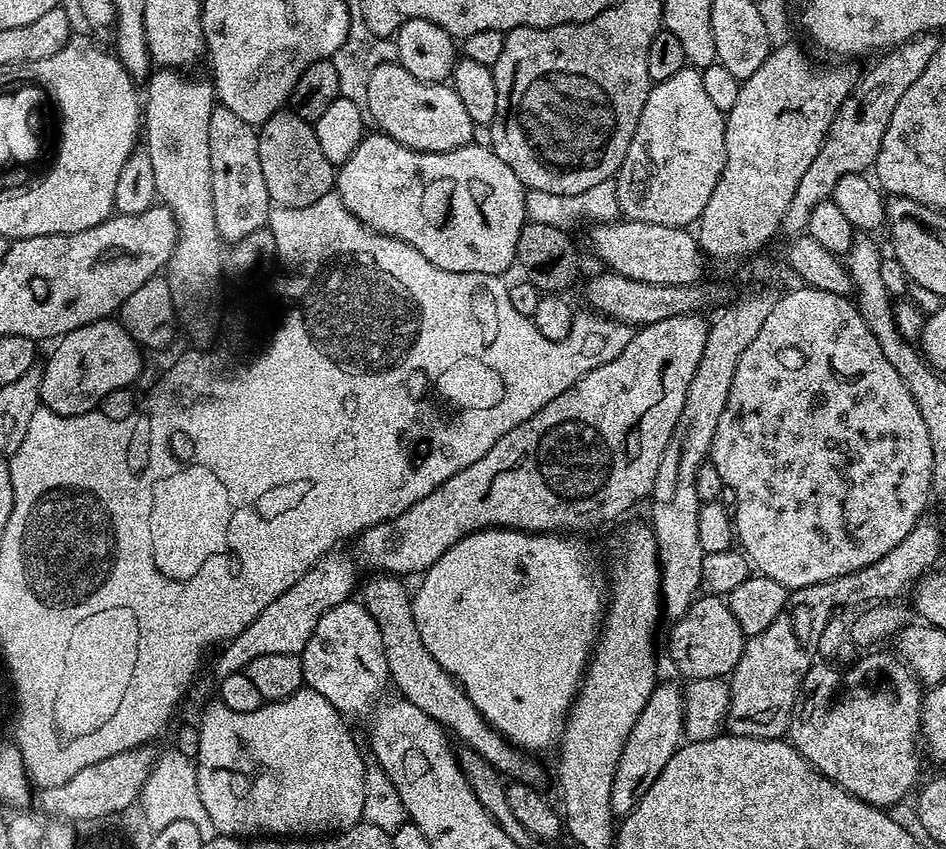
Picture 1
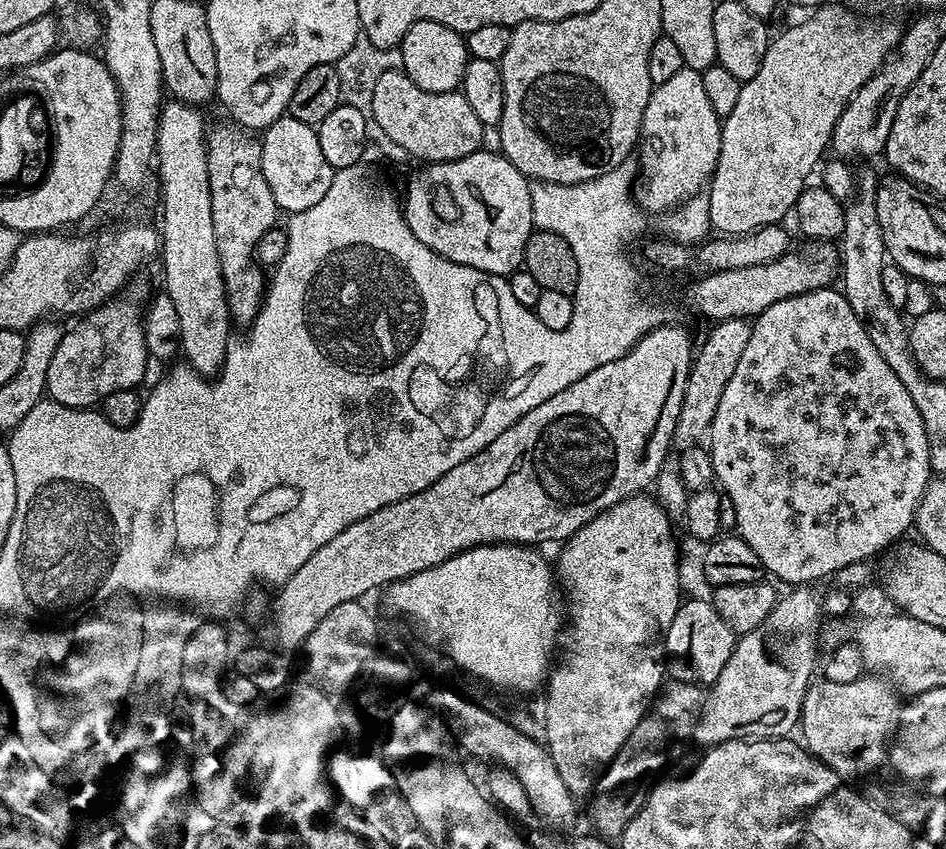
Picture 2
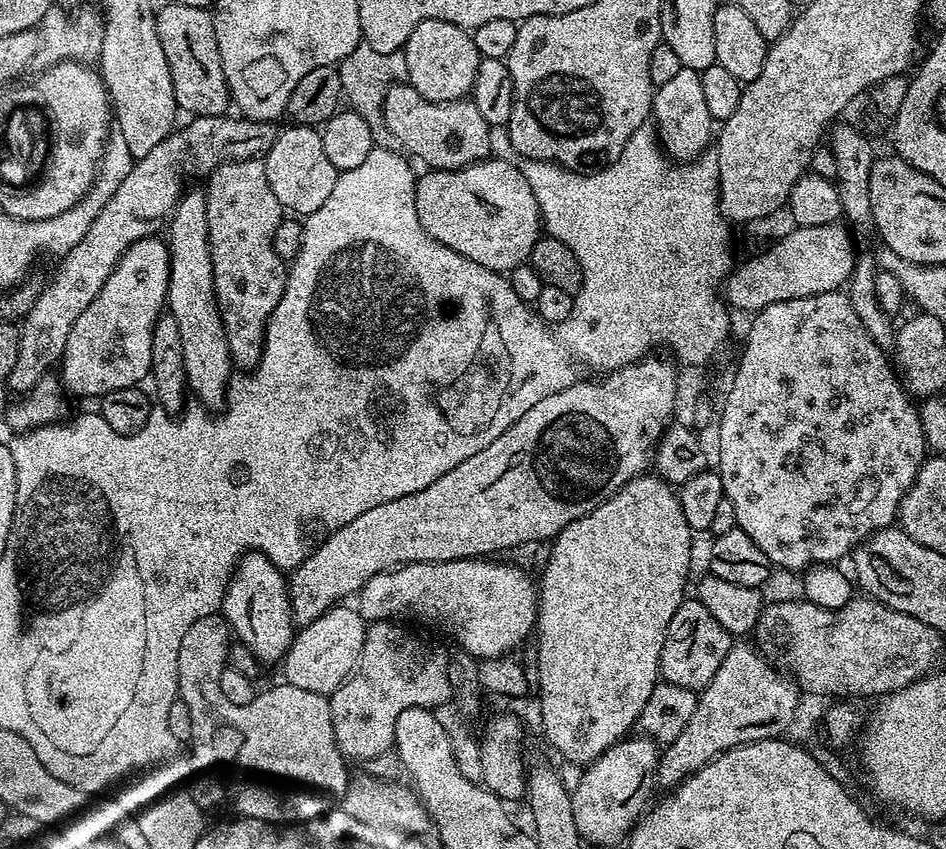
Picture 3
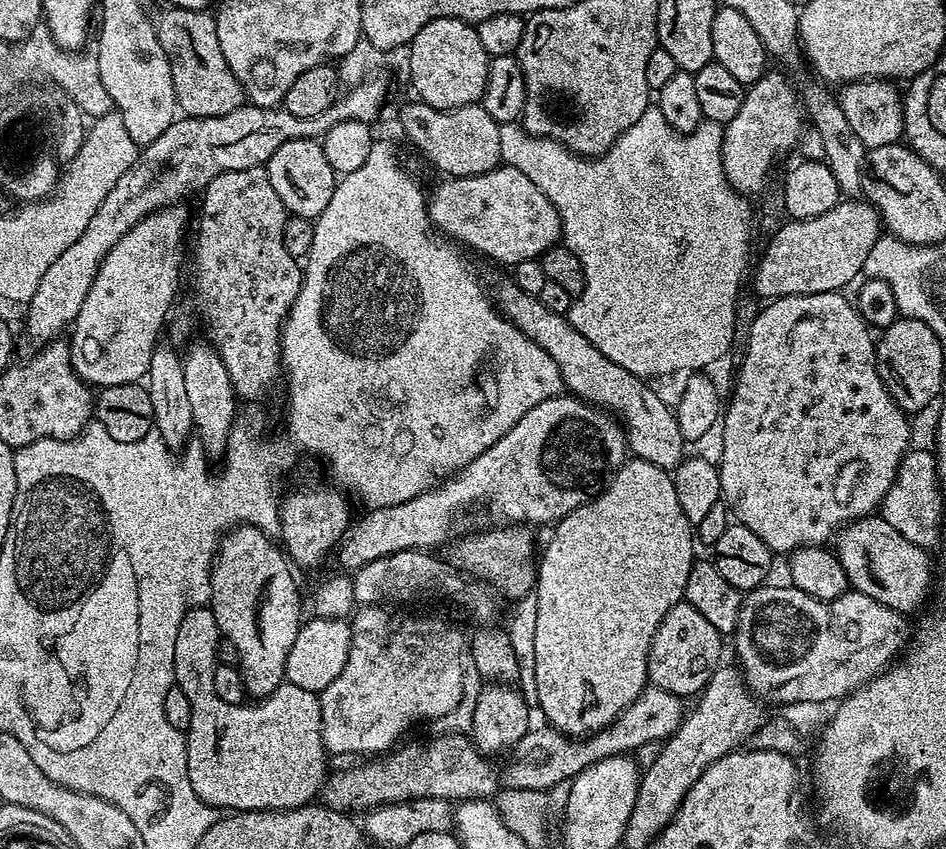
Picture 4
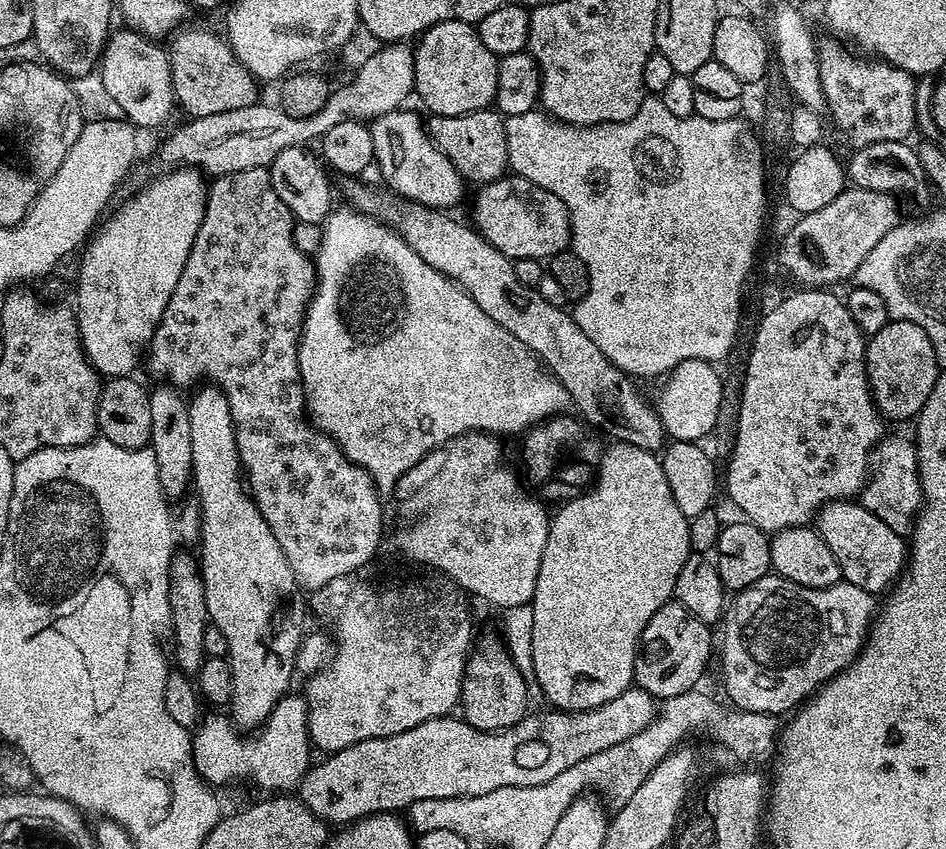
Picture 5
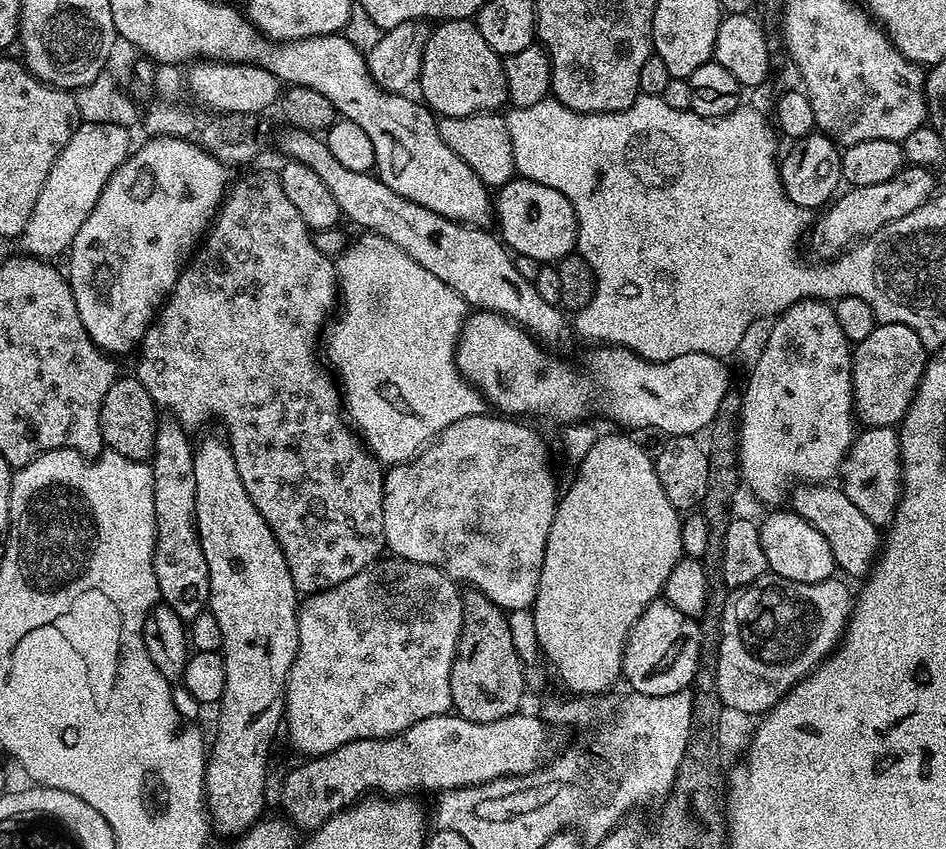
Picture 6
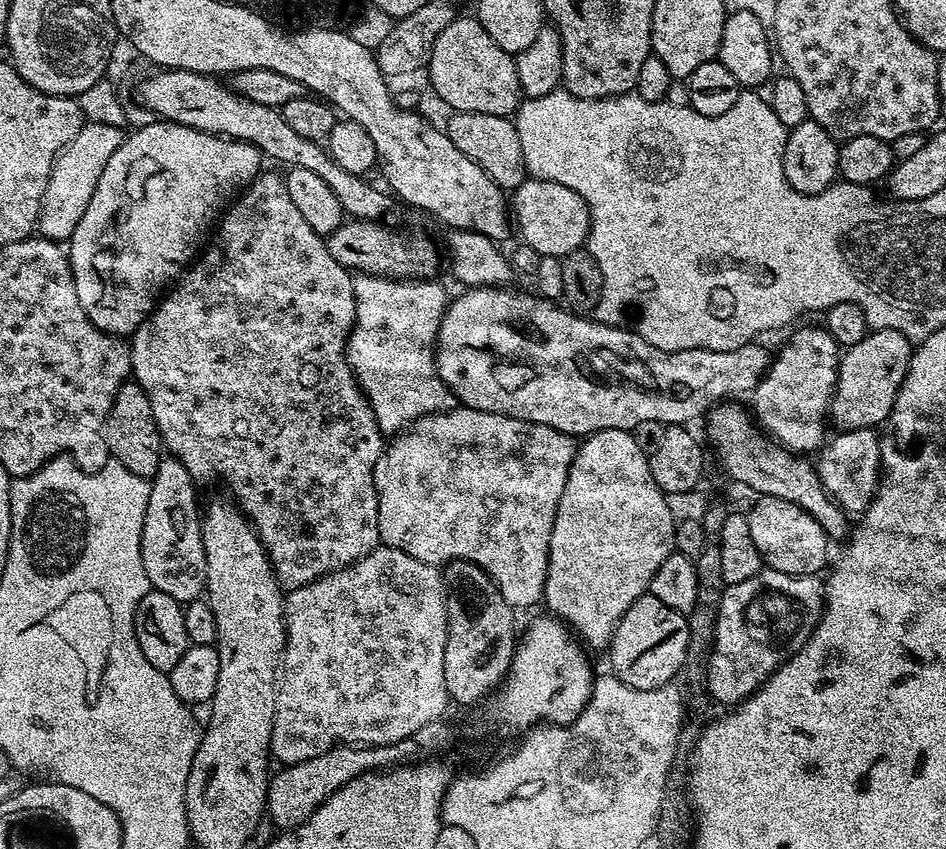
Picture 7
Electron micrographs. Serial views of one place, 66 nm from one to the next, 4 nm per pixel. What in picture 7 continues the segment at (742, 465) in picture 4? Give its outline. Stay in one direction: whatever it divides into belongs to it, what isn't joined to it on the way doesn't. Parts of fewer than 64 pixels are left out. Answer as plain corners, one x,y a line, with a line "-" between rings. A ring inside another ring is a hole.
824,327
800,328
781,346
780,353
773,358
764,377
751,389
750,408
756,423
788,451
812,454
824,447
824,420
826,424
840,373
841,355
840,345
830,338

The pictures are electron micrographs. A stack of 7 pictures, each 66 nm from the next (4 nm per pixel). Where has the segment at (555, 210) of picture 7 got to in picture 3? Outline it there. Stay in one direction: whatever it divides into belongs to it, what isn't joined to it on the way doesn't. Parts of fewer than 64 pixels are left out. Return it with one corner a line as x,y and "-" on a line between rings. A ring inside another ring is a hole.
489,158
479,160
465,168
454,170
428,170
425,176
414,184
418,222
442,246
450,246
458,254
467,258
470,264
486,272
507,274
519,264
529,263
534,246
542,235
540,207
530,190
530,182
520,173
515,163

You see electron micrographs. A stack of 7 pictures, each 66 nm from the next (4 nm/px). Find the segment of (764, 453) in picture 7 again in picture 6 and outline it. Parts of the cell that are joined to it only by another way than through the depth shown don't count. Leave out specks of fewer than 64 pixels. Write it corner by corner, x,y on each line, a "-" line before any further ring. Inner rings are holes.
801,483
791,489
790,504
798,515
814,526
814,530
818,530
818,534
822,534
822,538
830,542
837,569
845,572
845,577
867,577
880,555
882,532
878,525
866,518
866,514
862,514
862,510
858,510
858,506
854,506
854,502
850,502
850,498
846,498
843,487

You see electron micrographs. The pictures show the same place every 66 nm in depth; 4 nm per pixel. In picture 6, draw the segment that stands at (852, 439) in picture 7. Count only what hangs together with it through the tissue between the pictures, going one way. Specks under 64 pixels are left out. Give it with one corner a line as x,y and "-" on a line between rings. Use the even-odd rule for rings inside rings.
865,427
857,435
842,465
842,487
846,498
850,498
850,502
854,502
870,522
878,526
892,523
902,491
900,437
895,427

